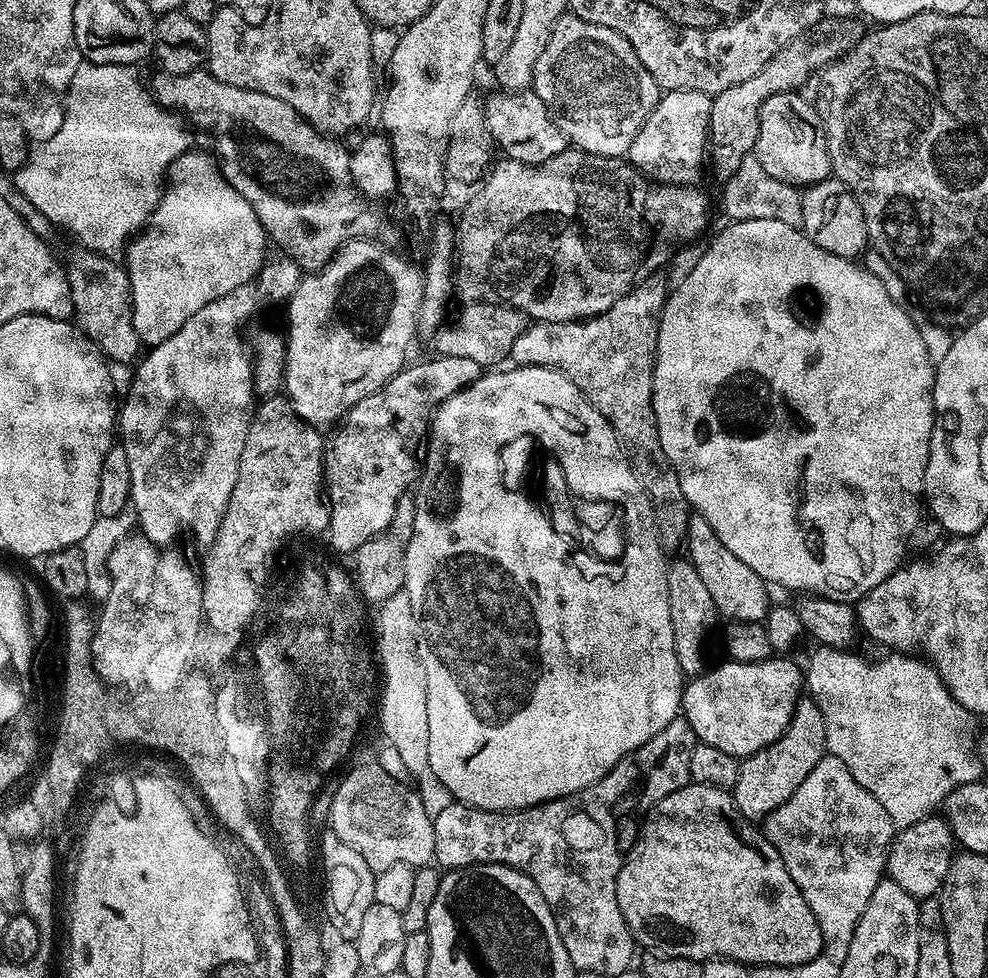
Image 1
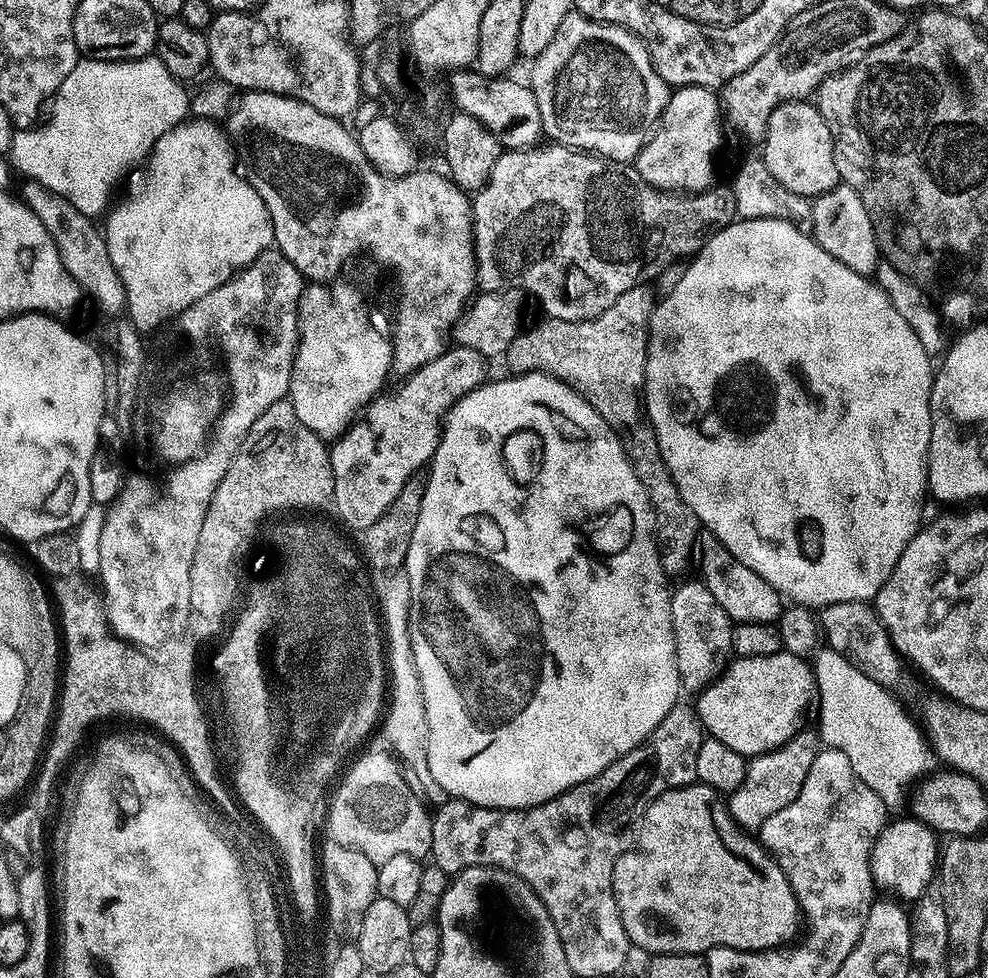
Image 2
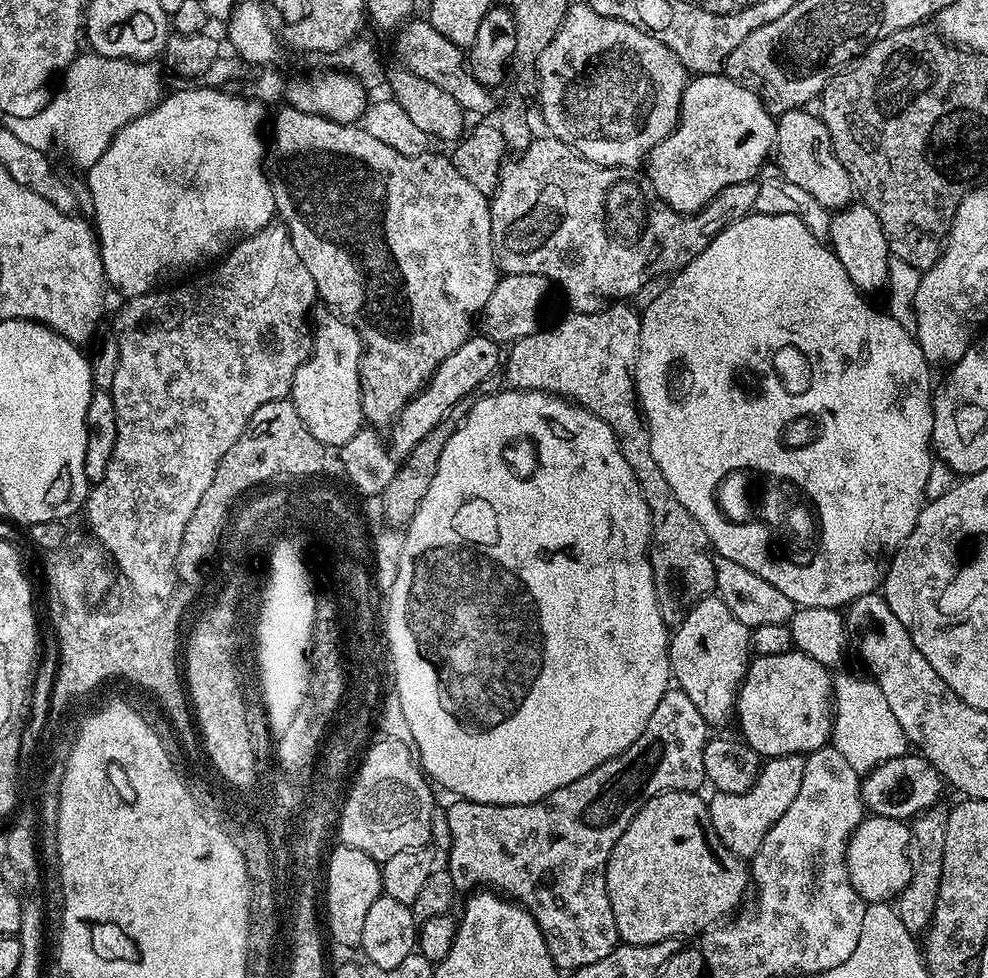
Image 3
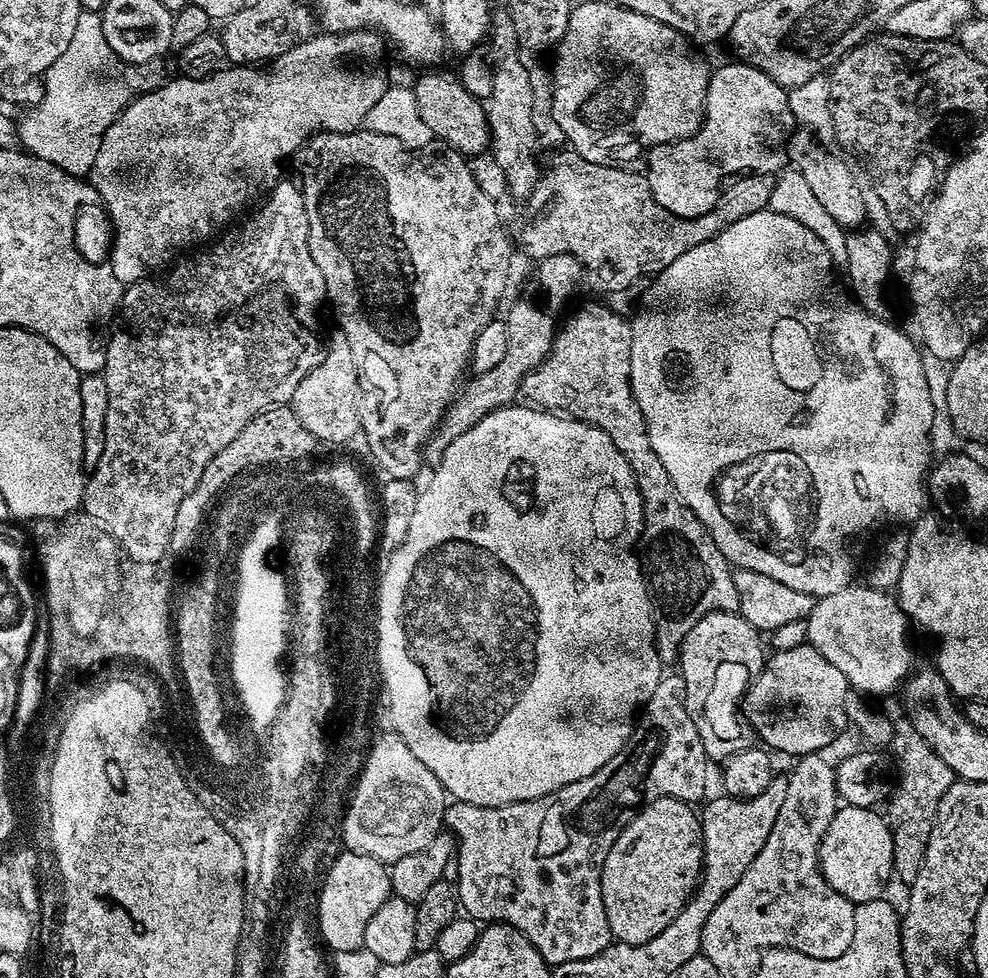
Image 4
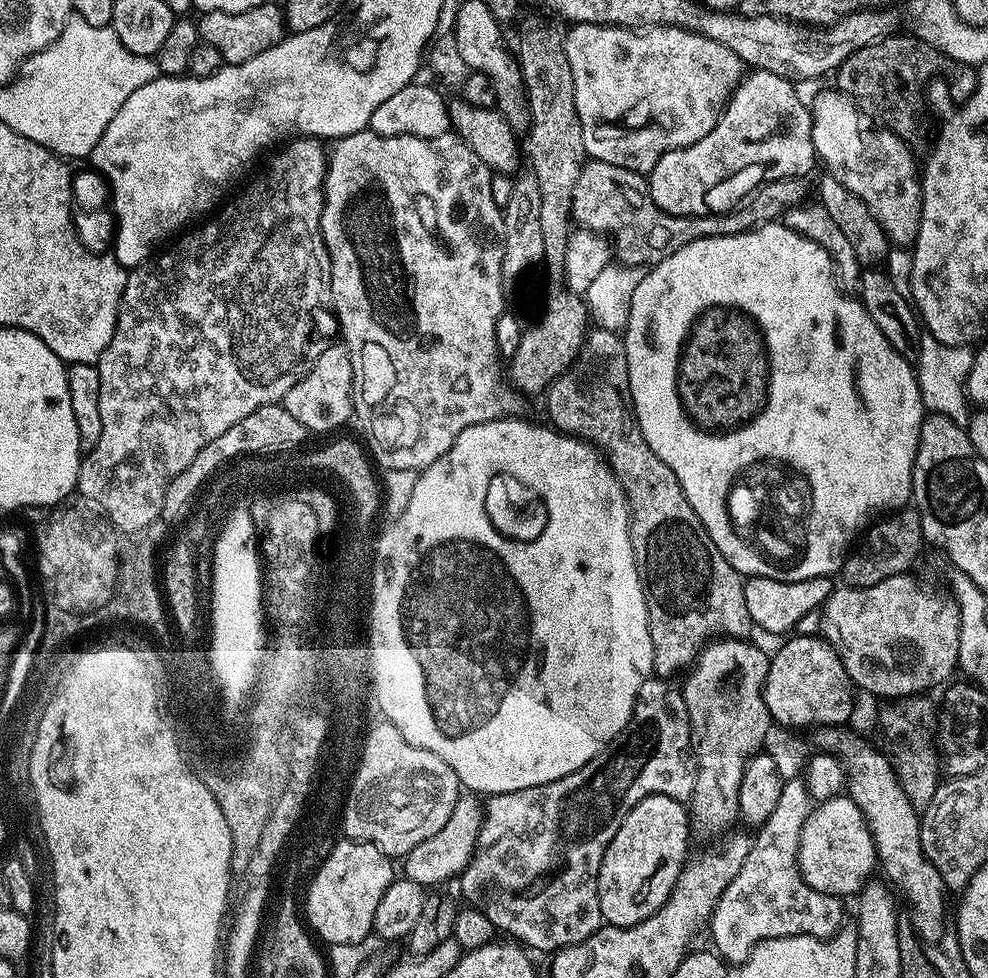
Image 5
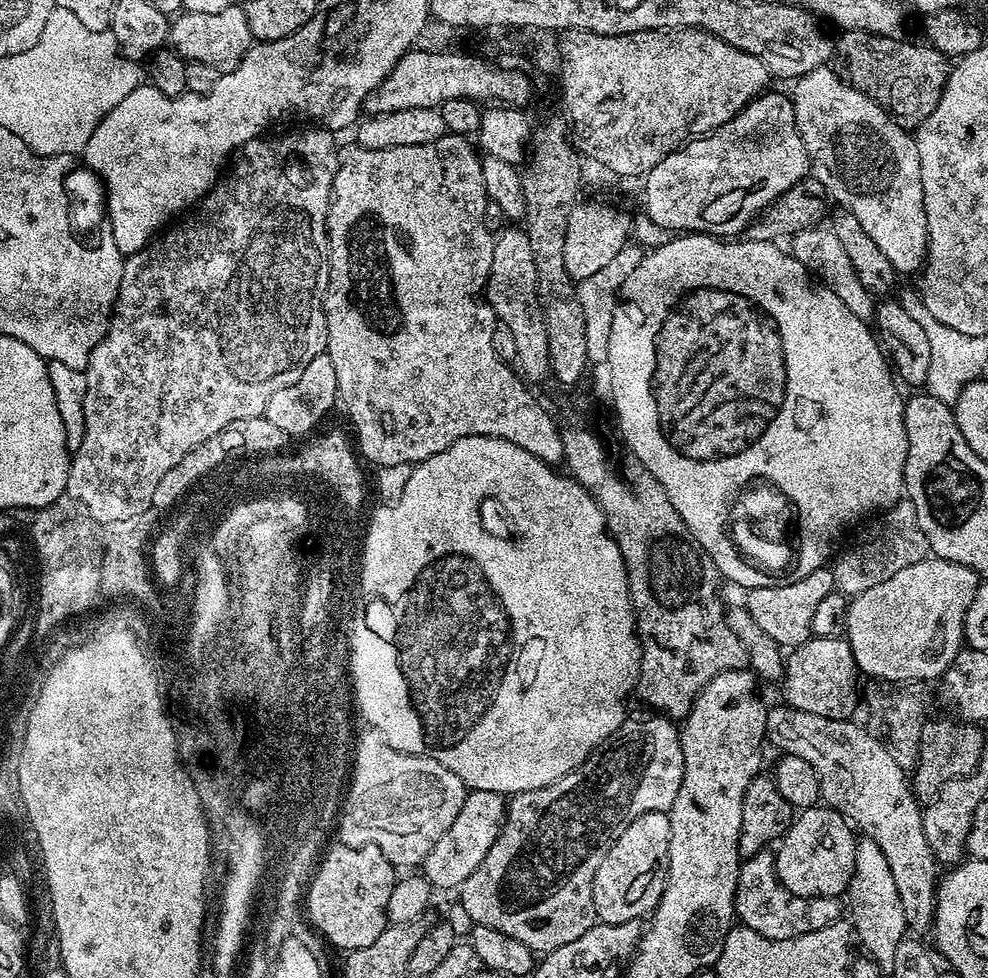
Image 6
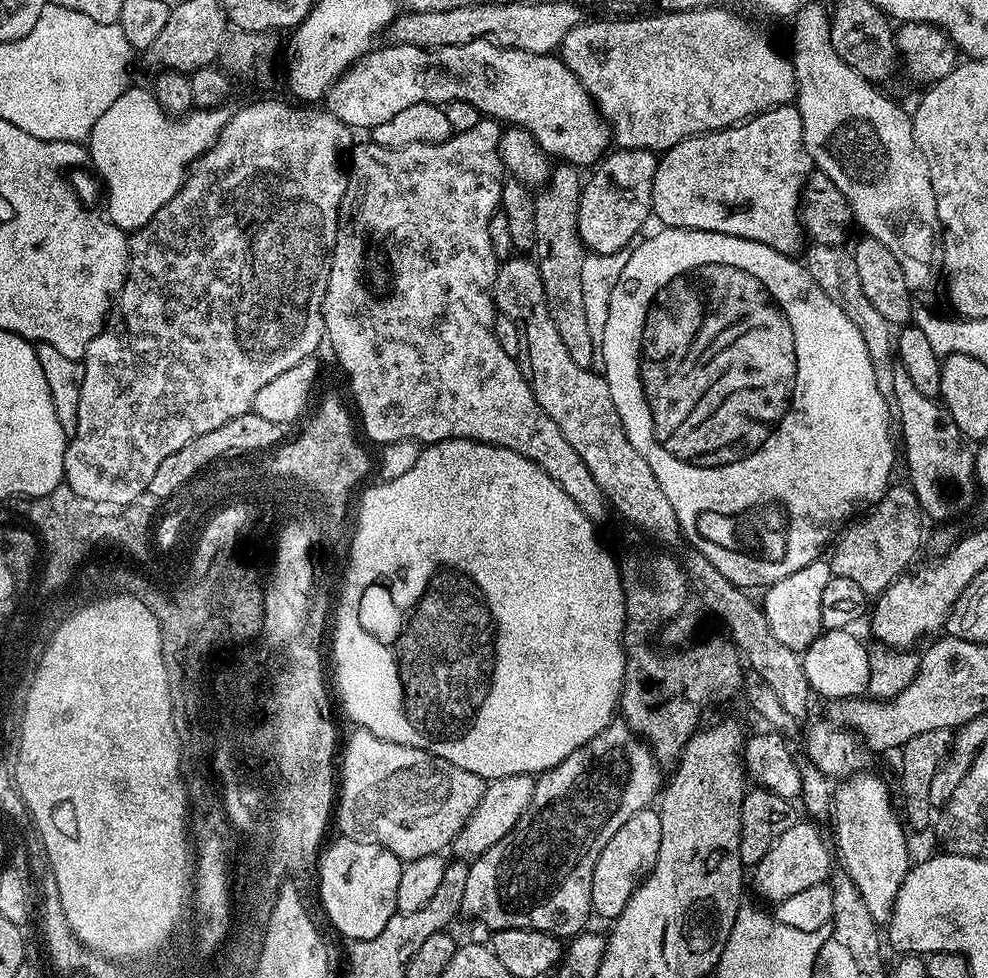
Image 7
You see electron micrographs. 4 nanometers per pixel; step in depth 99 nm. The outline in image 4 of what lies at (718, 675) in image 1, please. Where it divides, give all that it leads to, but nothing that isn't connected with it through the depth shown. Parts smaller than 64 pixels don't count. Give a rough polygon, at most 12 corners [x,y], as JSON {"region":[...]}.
{"region":[[805,643],[773,651],[746,719],[773,753],[823,753],[846,674]]}

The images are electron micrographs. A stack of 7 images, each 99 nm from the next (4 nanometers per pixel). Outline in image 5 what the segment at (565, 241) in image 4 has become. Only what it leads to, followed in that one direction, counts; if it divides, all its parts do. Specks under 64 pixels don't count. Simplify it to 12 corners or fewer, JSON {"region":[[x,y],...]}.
{"region":[[589,159],[571,219],[621,265],[651,266],[695,240],[779,221],[805,203],[791,176],[728,212],[670,216],[648,181]]}

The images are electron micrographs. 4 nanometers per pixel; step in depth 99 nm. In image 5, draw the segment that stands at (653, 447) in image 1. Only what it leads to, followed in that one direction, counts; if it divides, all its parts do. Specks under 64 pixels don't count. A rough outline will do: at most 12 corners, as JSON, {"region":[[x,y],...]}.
{"region":[[593,327],[548,387],[628,503],[657,677],[751,637],[722,558],[626,399],[621,337]]}

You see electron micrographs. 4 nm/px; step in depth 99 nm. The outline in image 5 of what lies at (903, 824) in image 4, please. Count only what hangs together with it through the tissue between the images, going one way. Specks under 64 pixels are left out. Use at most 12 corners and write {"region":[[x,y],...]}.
{"region":[[887,701],[883,751],[907,798],[927,808],[942,783],[938,708]]}

